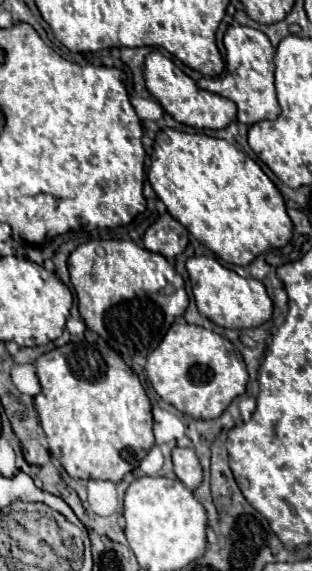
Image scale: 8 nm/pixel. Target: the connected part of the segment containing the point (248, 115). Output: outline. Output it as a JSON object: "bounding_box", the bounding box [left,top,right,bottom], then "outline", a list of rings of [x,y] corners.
{"bounding_box":[198,23,280,125],"outline":[[[232,23],[224,35],[224,47],[226,47],[226,75],[222,75],[222,85],[204,85],[204,81],[198,81],[198,87],[218,93],[226,99],[232,99],[238,105],[238,121],[252,125],[262,119],[274,121],[280,115],[280,105],[276,101],[276,87],[274,87],[274,53],[268,35],[264,35],[258,29],[244,27],[240,23]]]}

